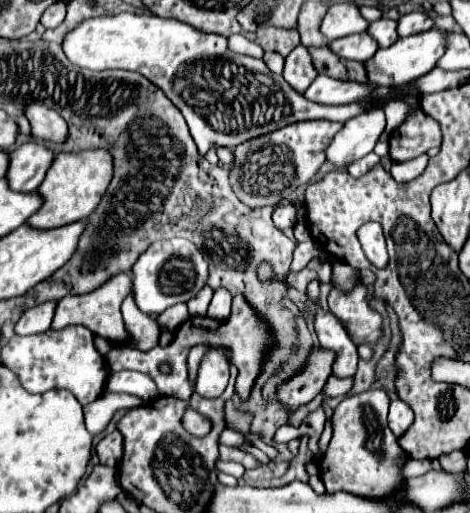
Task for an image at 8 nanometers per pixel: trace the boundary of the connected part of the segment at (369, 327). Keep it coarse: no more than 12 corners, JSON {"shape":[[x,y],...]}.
{"shape":[[356,282],[344,292],[332,284],[330,312],[342,320],[350,340],[376,344],[382,316]]}

